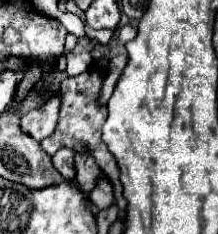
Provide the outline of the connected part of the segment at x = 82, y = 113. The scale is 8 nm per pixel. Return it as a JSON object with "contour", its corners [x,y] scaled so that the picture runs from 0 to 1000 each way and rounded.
{"contour":[[[417,286],[408,303],[353,321],[353,329],[307,329],[275,363],[271,402],[284,415],[284,440],[271,483],[271,509],[261,543],[243,577],[225,577],[206,603],[188,603],[188,628],[206,637],[206,654],[243,662],[271,628],[326,628],[344,645],[362,645],[390,620],[408,620],[408,637],[427,645],[436,662],[436,688],[445,705],[463,714],[463,731],[491,748],[491,765],[509,774],[518,791],[518,816],[528,825],[528,859],[537,859],[537,885],[555,902],[555,927],[573,910],[573,850],[555,833],[555,782],[546,782],[546,714],[518,679],[518,662],[491,645],[482,611],[463,603],[463,534],[491,500],[491,457],[463,457],[445,449],[445,406],[454,406],[454,380],[463,380],[463,355],[472,355],[472,321],[463,303],[445,303],[445,286]]]}

